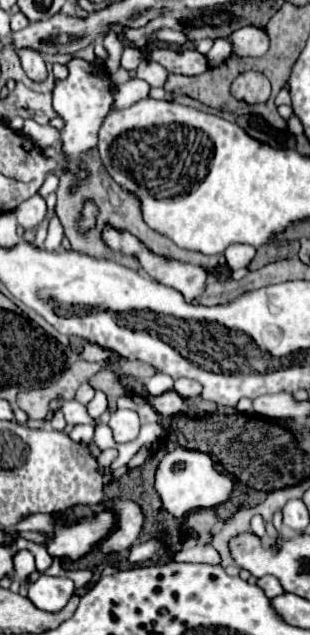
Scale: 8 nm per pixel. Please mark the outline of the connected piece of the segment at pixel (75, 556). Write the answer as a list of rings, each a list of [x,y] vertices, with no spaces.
[[[103,510],[95,518],[73,526],[65,526],[65,518],[55,516],[55,538],[47,540],[47,550],[53,558],[59,560],[79,560],[113,530],[113,524],[115,516],[109,510]]]

